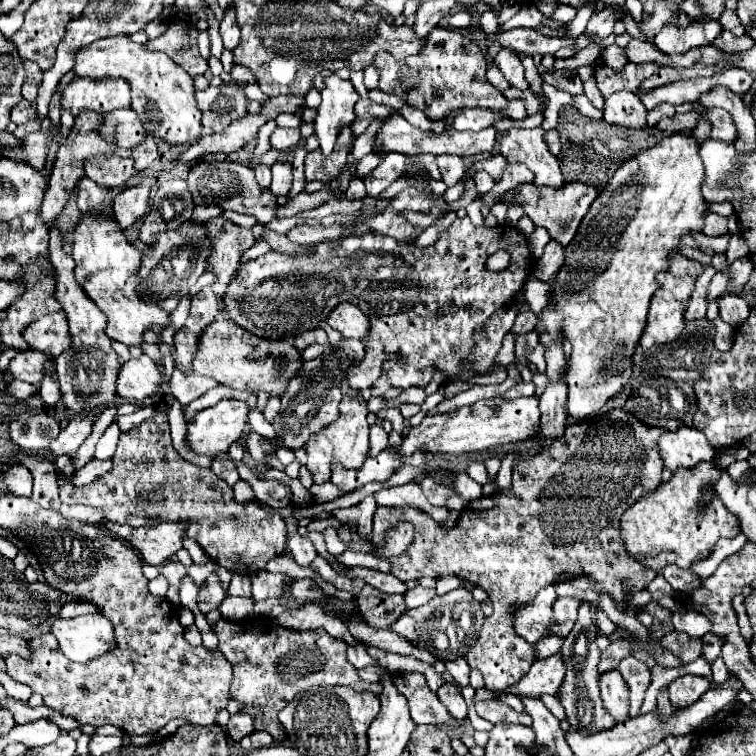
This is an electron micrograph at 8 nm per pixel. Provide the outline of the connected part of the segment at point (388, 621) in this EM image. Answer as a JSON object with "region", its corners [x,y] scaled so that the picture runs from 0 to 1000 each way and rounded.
{"region":[[[481,774],[471,795],[479,819],[497,832],[513,832],[537,806],[534,787],[516,787],[489,774]]]}

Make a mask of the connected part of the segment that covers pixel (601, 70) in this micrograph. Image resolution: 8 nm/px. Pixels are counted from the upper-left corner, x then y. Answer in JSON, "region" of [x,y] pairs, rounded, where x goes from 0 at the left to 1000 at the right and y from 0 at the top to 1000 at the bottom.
{"region":[[[832,82],[823,93],[812,93],[803,86],[787,90],[790,115],[799,131],[817,120],[843,122],[852,104],[870,95],[872,86],[865,83],[843,85]]]}

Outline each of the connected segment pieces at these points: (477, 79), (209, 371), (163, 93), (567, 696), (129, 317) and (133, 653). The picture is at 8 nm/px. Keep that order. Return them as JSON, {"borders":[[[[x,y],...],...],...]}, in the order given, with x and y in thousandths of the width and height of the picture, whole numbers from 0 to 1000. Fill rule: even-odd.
{"borders":[[[[574,36],[566,44],[558,70],[534,81],[521,81],[516,73],[508,70],[495,75],[495,86],[503,97],[500,118],[529,128],[540,139],[556,142],[569,160],[585,160],[598,147],[608,147],[616,142],[669,147],[675,136],[667,123],[643,104],[646,81],[631,56],[587,36]],[[608,57],[612,57],[612,62]]],[[[288,417],[283,427],[278,427],[267,443],[262,446],[262,464],[254,478],[257,491],[283,499],[291,509],[302,509],[307,515],[320,515],[320,517],[352,517],[357,522],[373,522],[381,504],[389,499],[389,493],[397,488],[399,475],[389,456],[378,448],[373,451],[352,451],[349,446],[339,446],[336,440],[320,435],[317,430],[310,430],[299,417]],[[378,467],[378,491],[368,493],[362,488],[362,475]]],[[[167,46],[130,52],[101,67],[98,97],[103,102],[164,102],[175,115],[175,144],[185,152],[190,171],[225,192],[243,192],[267,181],[265,147],[257,134],[254,102],[217,70],[201,70],[175,57]]],[[[770,795],[767,800],[767,816],[759,824],[759,832],[754,835],[754,840],[746,845],[746,853],[741,858],[743,869],[749,872],[749,896],[741,906],[743,917],[743,933],[751,943],[751,956],[762,959],[762,964],[772,964],[780,962],[780,967],[786,964],[802,964],[812,959],[812,948],[807,948],[807,943],[802,943],[802,935],[796,933],[794,925],[794,911],[791,911],[791,869],[794,869],[794,858],[788,853],[788,806],[780,795]]],[[[122,276],[106,284],[98,300],[95,316],[95,343],[101,345],[101,372],[114,385],[114,390],[143,417],[140,443],[146,448],[161,451],[164,456],[185,459],[188,440],[201,435],[201,427],[220,433],[225,419],[209,403],[198,406],[185,396],[185,369],[180,366],[185,351],[185,332],[177,329],[161,303],[156,300],[148,279],[143,276]]],[[[146,713],[138,718],[138,729],[119,726],[119,734],[114,729],[114,734],[108,737],[111,742],[90,745],[87,750],[82,750],[82,758],[79,750],[63,750],[61,769],[82,784],[93,784],[95,790],[101,787],[106,798],[130,803],[130,808],[151,827],[151,843],[156,848],[153,858],[116,877],[95,877],[79,864],[74,843],[69,837],[58,837],[40,848],[40,874],[32,874],[21,866],[13,866],[8,872],[11,893],[24,903],[37,906],[42,917],[53,917],[58,933],[79,940],[82,946],[101,948],[108,959],[153,959],[172,972],[209,967],[233,948],[246,951],[254,959],[283,959],[288,940],[299,938],[304,927],[307,880],[299,874],[299,869],[291,861],[275,861],[267,853],[254,856],[243,845],[243,829],[238,827],[230,800],[222,798],[217,790],[204,790],[196,784],[196,769],[188,761],[188,739],[177,724],[159,713]]]]}

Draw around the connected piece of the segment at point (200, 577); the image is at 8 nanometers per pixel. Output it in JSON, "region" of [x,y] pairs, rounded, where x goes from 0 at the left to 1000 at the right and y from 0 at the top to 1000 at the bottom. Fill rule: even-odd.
{"region":[[[276,742],[272,747],[254,746],[247,751],[247,761],[250,761],[257,767],[262,776],[265,776],[275,761],[286,755],[287,749],[287,746],[279,742]]]}

